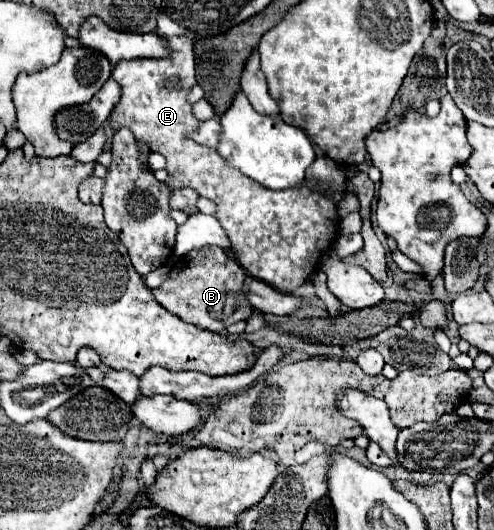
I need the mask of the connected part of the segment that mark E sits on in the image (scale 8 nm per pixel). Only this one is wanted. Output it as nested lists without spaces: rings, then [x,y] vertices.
[[[171,36],[167,40],[167,46],[171,54],[167,58],[135,58],[127,62],[117,62],[113,68],[111,78],[121,86],[121,100],[113,108],[109,116],[109,126],[117,132],[119,128],[129,128],[137,142],[143,142],[149,146],[149,150],[159,152],[167,160],[167,186],[169,188],[193,188],[199,196],[209,198],[217,204],[215,218],[223,226],[227,238],[231,240],[231,246],[237,250],[237,260],[245,268],[245,272],[253,278],[259,278],[261,282],[273,286],[275,290],[289,294],[295,288],[299,288],[309,274],[317,270],[319,264],[319,236],[323,236],[323,254],[333,248],[333,242],[339,234],[339,204],[343,200],[341,192],[319,192],[309,188],[307,184],[299,186],[299,192],[273,192],[265,186],[253,182],[239,170],[233,170],[221,162],[217,152],[213,148],[201,146],[197,142],[189,142],[185,134],[193,132],[199,124],[197,118],[191,114],[191,104],[187,102],[189,90],[197,84],[195,80],[195,54],[193,54],[193,42],[187,36]]]

